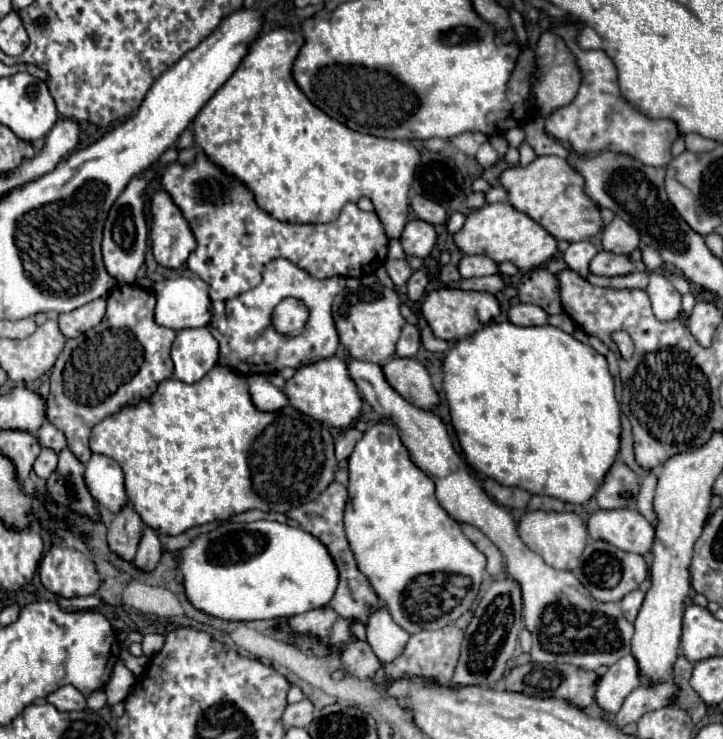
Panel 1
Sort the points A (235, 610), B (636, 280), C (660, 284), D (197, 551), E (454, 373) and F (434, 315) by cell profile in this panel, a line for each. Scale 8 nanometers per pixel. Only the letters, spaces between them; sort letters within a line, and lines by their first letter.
A D
B
C
E
F

